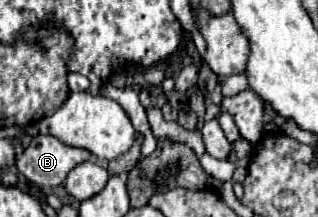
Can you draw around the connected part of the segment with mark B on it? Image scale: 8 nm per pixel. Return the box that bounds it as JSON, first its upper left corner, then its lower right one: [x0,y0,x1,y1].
[16,134,92,186]

